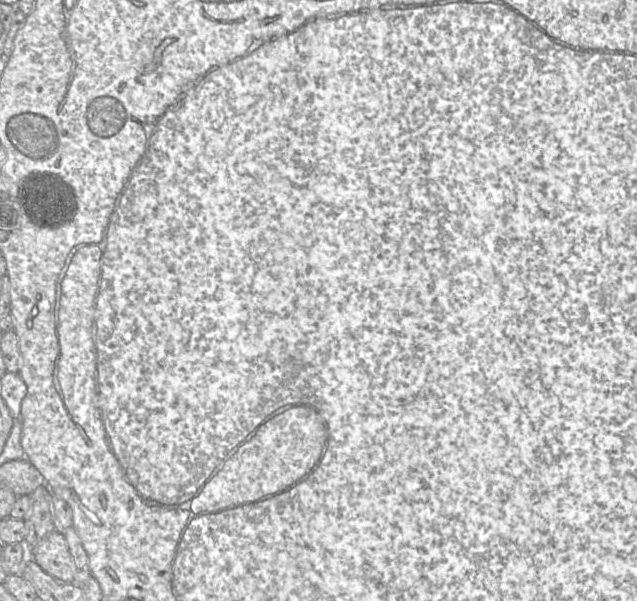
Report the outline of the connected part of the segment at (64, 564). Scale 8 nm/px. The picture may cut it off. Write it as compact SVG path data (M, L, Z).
M63 533L49 534L34 551L33 560L54 578L73 583L74 563Z

